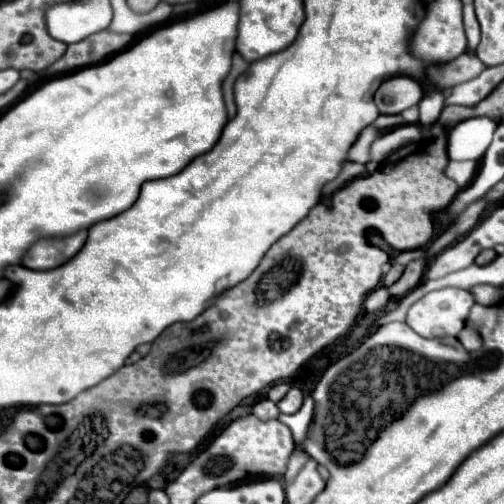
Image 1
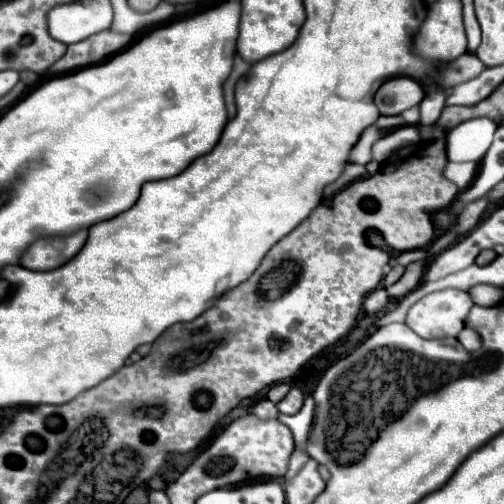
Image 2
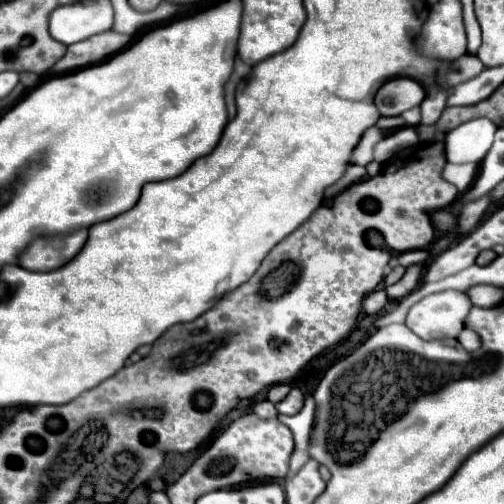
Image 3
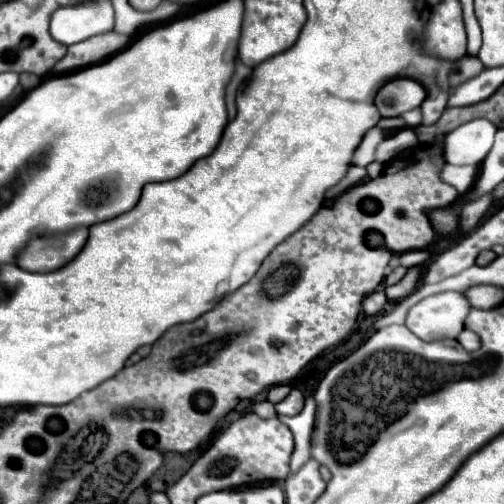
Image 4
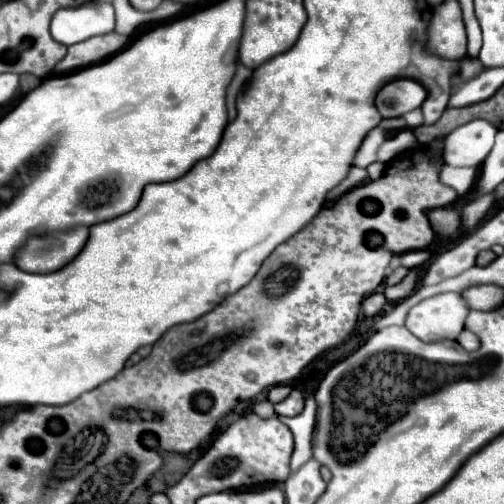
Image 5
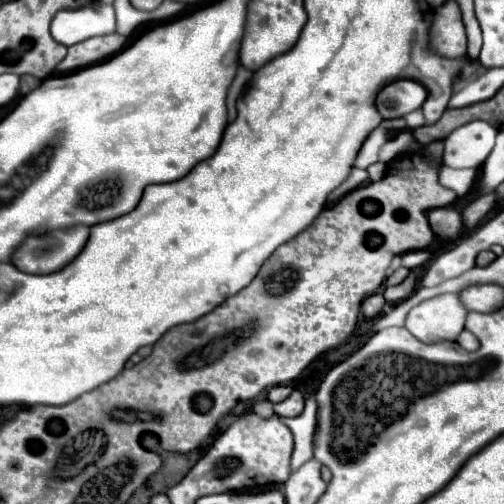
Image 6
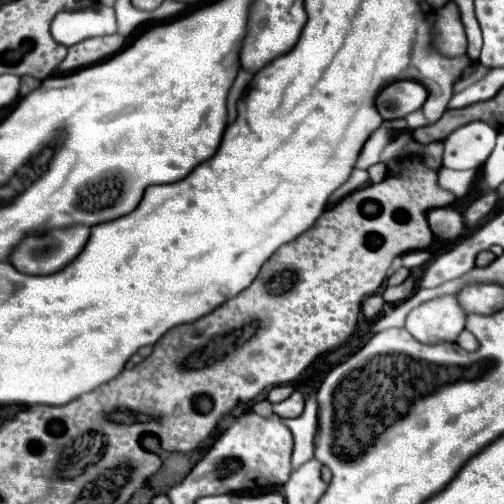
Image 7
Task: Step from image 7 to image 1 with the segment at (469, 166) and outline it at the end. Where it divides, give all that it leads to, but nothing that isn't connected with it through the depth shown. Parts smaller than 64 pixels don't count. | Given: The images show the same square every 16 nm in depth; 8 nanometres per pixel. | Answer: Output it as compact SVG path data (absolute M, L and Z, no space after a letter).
M488 118L464 120L448 132L448 158L450 160L480 160L492 142L496 122Z

